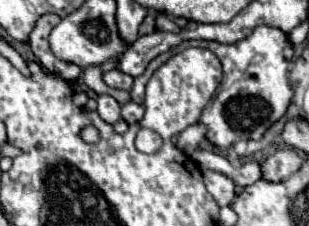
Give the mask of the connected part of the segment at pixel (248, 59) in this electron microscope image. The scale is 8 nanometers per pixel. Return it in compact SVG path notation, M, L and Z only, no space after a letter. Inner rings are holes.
M256 27L254 33L236 43L236 45L222 45L216 41L186 41L180 43L178 47L172 47L170 51L154 57L146 71L134 79L134 87L130 91L132 101L136 103L144 103L144 93L146 93L146 83L150 81L152 73L164 63L168 61L174 53L180 53L188 47L206 47L212 49L212 53L222 61L224 65L224 79L222 85L218 89L218 95L212 97L212 103L206 105L200 123L204 123L208 127L208 139L218 145L220 149L228 149L232 143L240 141L240 139L260 139L264 135L264 131L278 121L292 99L292 89L288 83L288 67L292 63L292 43L288 39L288 35L276 27Z

